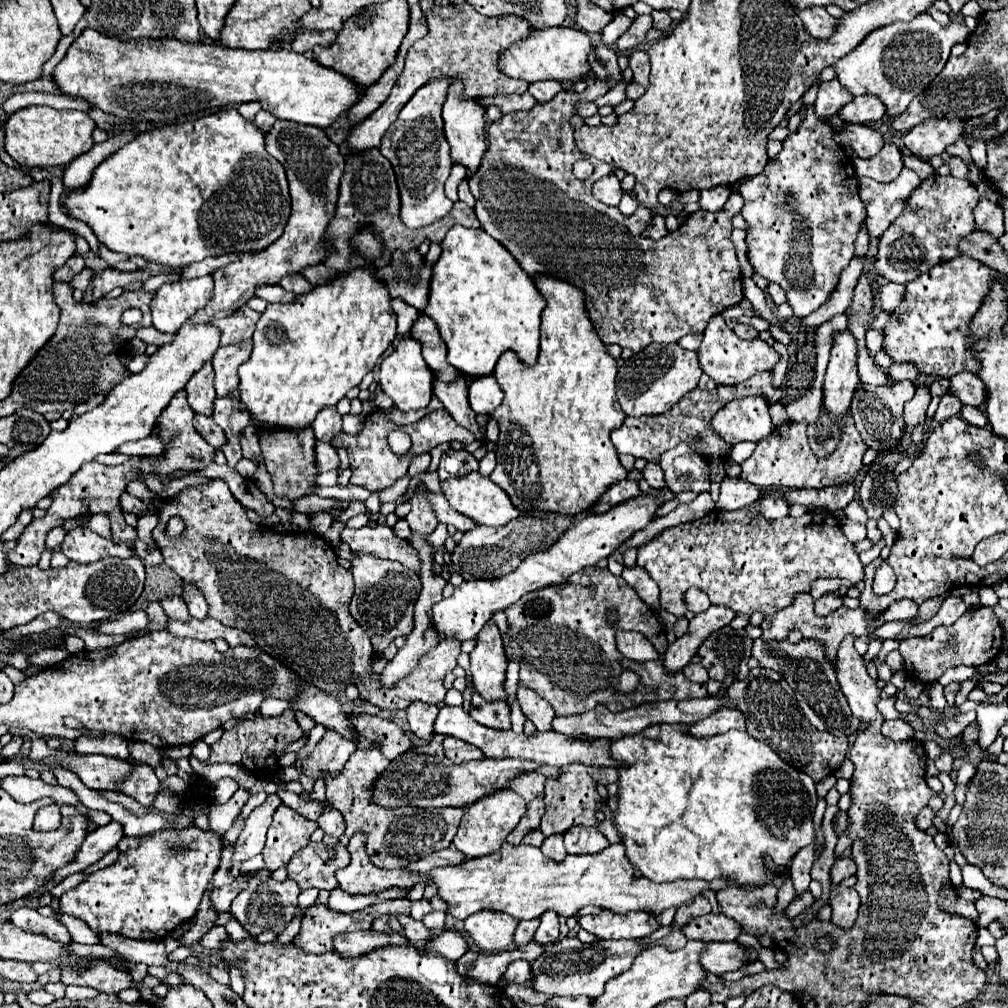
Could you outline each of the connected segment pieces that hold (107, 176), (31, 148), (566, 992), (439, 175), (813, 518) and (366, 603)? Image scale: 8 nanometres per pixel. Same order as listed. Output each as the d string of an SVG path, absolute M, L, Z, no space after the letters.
M235 108L203 116L195 122L163 126L135 136L123 148L105 158L85 188L65 194L63 206L69 218L83 220L97 240L111 252L141 256L167 268L187 268L209 256L259 252L271 246L291 214L285 168L267 154L265 134Z
M27 106L5 120L5 152L21 166L53 168L67 166L93 146L93 120L79 110L55 110L47 106Z
M563 938L557 944L549 944L545 952L531 962L531 988L547 996L601 996L605 982L625 972L633 958L639 954L637 940L599 940L587 946L579 938Z
M435 80L419 88L403 106L381 142L381 154L393 164L399 184L399 218L407 228L421 228L451 212L453 202L445 196L443 184L451 174L449 144L443 134L441 108L447 98L447 80Z
M747 508L737 512L709 512L703 520L685 522L673 528L665 528L659 538L643 544L637 554L637 564L649 572L649 576L661 588L661 608L683 618L687 608L683 592L687 588L701 588L709 594L711 604L721 604L737 614L763 612L765 616L775 614L781 608L793 604L801 592L811 592L811 584L817 578L845 578L851 582L863 580L863 564L855 552L853 542L843 536L841 524L833 512L809 510L801 518L785 516L781 520L751 520Z
M357 554L353 562L355 576L355 596L351 600L351 616L365 628L369 634L373 648L381 654L389 642L397 636L407 636L413 630L413 606L421 592L421 582L415 572L405 568L403 564L381 560L371 554Z

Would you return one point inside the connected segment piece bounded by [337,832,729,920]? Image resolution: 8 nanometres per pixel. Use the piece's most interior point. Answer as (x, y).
(521, 881)

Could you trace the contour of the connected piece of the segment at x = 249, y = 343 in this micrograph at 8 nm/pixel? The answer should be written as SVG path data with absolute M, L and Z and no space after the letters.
M245 340L241 344L219 346L213 354L213 368L215 368L215 390L217 396L235 394L239 376L237 368L249 360L253 348L253 340Z

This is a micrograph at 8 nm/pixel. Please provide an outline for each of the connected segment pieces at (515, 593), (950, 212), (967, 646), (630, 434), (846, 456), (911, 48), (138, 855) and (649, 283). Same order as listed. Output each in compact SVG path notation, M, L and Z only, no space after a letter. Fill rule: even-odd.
M645 494L645 496L639 496L637 500L627 500L625 504L619 504L617 508L605 514L579 516L575 524L569 526L569 532L565 532L551 548L527 556L517 566L515 572L507 576L491 578L491 580L471 580L457 586L449 598L443 598L433 606L435 628L443 632L445 638L457 638L461 642L475 638L477 632L485 626L485 622L491 620L495 612L515 604L523 594L537 592L553 584L563 584L577 570L609 558L629 536L643 530L653 520L653 514L657 508L659 508L659 502L653 496Z
M933 174L923 180L905 200L903 214L879 238L875 272L889 282L907 284L933 266L959 256L959 240L975 230L973 208L979 192L967 180Z
M979 606L967 610L953 626L937 626L931 634L923 638L907 638L899 644L899 652L903 656L903 666L913 682L937 682L941 674L953 666L983 666L999 654L999 634L1003 634L999 618L993 608Z
M761 372L739 386L717 386L715 390L699 390L697 388L697 390L689 392L681 402L677 402L665 414L627 418L621 428L611 432L611 442L619 454L631 454L635 458L645 458L647 462L657 462L659 456L663 454L663 450L671 450L673 446L679 444L679 440L687 442L705 460L713 460L713 458L725 460L731 456L731 444L721 440L721 436L713 430L711 420L727 402L731 402L735 398L745 398L745 396L763 396L769 404L775 404L775 402L781 402L783 392L781 392L781 388L775 388L771 372Z
M845 414L837 420L841 438L837 444L837 450L825 458L819 458L813 454L813 450L807 444L807 422L787 422L777 426L767 438L757 442L755 452L749 460L741 464L739 478L745 482L751 482L763 490L777 488L825 488L825 486L837 486L849 482L859 470L861 470L861 458L867 450L867 444L863 442L861 434L855 428L853 416Z
M923 12L921 16L915 16L911 22L897 22L891 26L873 30L853 52L849 52L845 58L841 58L837 64L833 64L833 68L835 68L837 80L851 94L875 94L887 106L887 116L895 116L895 114L905 112L909 102L931 84L931 80L943 70L945 62L949 60L951 48L955 44L965 44L969 34L971 34L971 30L965 24L951 22L949 26L941 26L927 12Z
M195 826L187 830L159 830L149 836L123 838L119 844L119 858L113 866L89 874L79 886L67 890L59 898L63 914L83 920L93 932L115 932L135 940L165 940L177 926L193 920L207 882L213 878L219 864L221 838L213 832L203 832ZM171 844L189 844L185 852L173 852Z
M595 80L595 84L587 86L581 94L559 92L547 104L537 104L527 112L511 112L501 120L491 122L487 126L487 154L481 168L473 174L473 180L469 180L469 186L477 200L475 214L483 230L501 242L529 276L553 276L579 288L585 294L585 308L603 344L619 344L621 348L641 352L653 342L677 342L685 334L703 332L711 316L741 304L743 278L731 242L731 220L741 214L743 198L739 190L733 188L719 212L699 210L689 214L673 234L667 234L661 240L649 240L645 236L651 218L649 208L639 206L633 216L623 216L619 208L601 204L593 196L591 186L597 178L613 172L613 166L593 158L591 164L595 172L587 180L573 176L573 164L581 160L583 154L575 146L569 118L575 114L575 102L595 100L607 92L607 80Z

